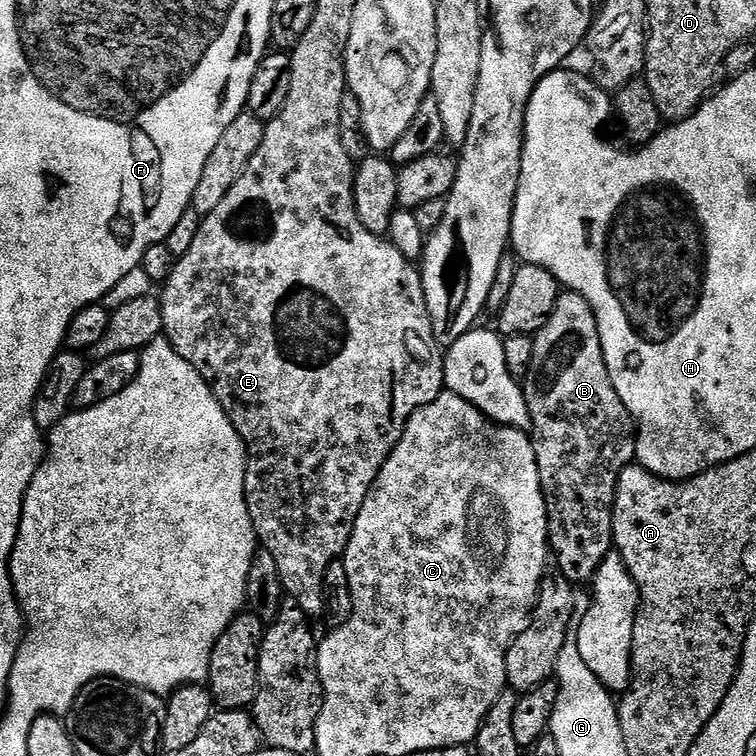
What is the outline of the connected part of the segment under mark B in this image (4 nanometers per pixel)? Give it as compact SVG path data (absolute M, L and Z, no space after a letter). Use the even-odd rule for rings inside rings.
M561 291L555 310L535 333L532 342L532 361L528 364L528 377L522 380L522 387L540 471L540 485L544 491L544 505L548 511L550 552L554 564L560 567L559 575L573 585L581 586L595 577L614 548L612 501L616 499L620 472L633 463L636 455L634 421L610 382L596 315L582 294Z

